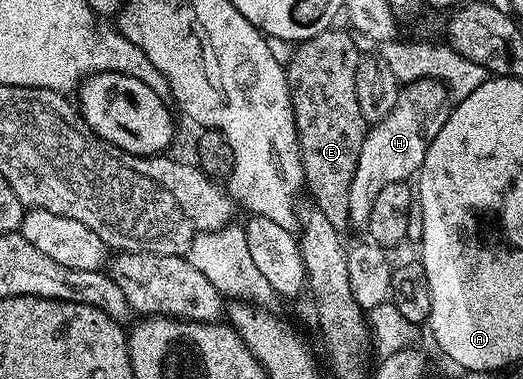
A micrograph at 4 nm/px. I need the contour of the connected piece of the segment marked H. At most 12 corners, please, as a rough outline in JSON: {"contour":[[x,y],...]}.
{"contour":[[437,79],[407,83],[367,130],[348,193],[367,226],[384,185],[413,180],[448,121]]}

